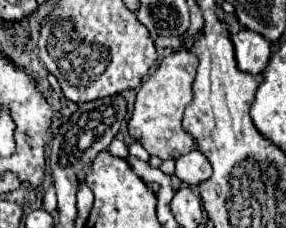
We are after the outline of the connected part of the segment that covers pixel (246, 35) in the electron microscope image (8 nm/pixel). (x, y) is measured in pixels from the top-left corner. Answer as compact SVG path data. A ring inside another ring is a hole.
M242 28L238 34L232 34L230 40L234 44L238 70L254 76L262 74L270 62L270 42L262 34L246 28Z

